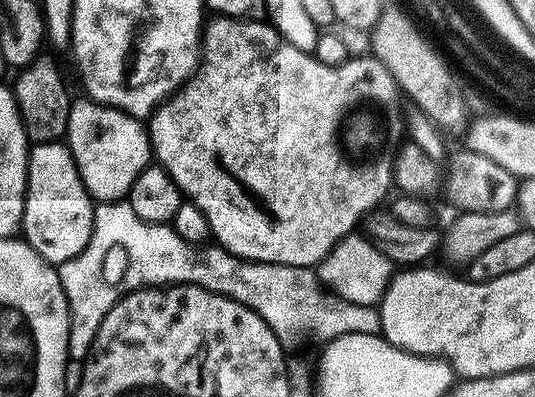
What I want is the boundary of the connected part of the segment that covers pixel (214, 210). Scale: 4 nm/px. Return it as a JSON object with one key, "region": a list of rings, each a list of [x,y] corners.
{"region":[[[226,16],[212,17],[212,22],[202,27],[201,53],[197,69],[192,77],[180,85],[156,109],[149,119],[149,141],[158,165],[164,166],[180,190],[205,216],[207,229],[214,241],[229,253],[248,262],[280,262],[282,265],[314,267],[340,239],[350,235],[359,217],[371,210],[393,186],[393,158],[387,154],[387,130],[400,129],[401,110],[395,107],[397,87],[395,78],[378,58],[355,58],[342,62],[340,66],[326,66],[308,51],[293,48],[274,26],[263,20],[240,20]]]}

